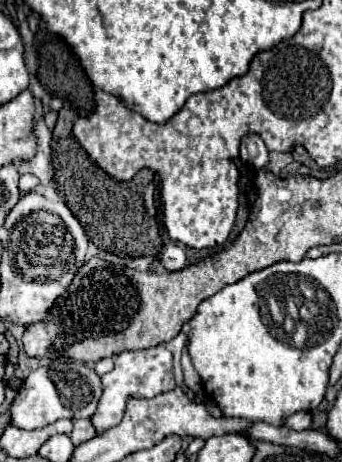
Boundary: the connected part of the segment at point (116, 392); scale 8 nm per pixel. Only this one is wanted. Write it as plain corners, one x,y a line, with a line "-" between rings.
164,345
142,349
142,351
124,351
114,357
114,369
102,377
102,397
98,401
98,409
92,415
92,423
97,435
116,426
122,420
128,399
152,399
154,395
168,393
176,387
174,369
172,369
172,353
164,349

